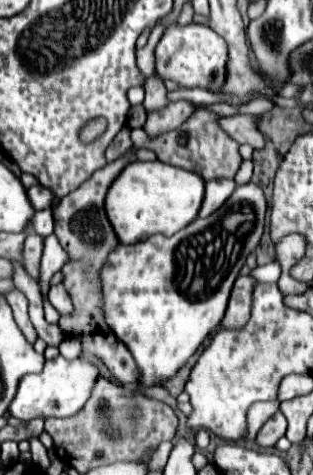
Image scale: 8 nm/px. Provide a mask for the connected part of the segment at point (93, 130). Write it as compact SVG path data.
M104 119L90 121L90 125L86 125L86 129L82 131L82 139L84 139L84 141L92 141L92 139L98 137L100 133L104 133L104 129L106 129L106 121L104 121Z

